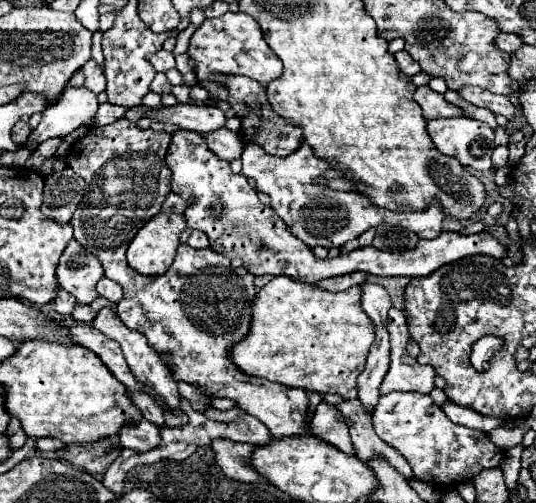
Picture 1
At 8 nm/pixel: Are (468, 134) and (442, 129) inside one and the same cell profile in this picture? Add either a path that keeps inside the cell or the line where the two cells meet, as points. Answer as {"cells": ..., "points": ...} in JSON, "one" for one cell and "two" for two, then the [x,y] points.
{"cells":"one","points":[[455,133]]}

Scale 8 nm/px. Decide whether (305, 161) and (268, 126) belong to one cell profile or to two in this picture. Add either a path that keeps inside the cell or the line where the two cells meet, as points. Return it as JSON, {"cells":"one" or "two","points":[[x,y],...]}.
{"cells":"two","points":[[245,144],[258,144],[268,155],[278,156],[279,158],[282,158],[294,154],[302,146],[303,142]]}

